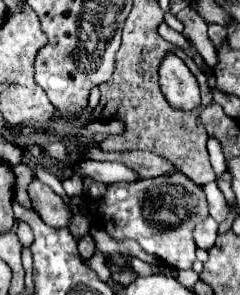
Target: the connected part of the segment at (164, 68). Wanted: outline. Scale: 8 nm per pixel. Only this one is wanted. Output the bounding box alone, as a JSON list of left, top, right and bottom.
[159,56,201,110]

